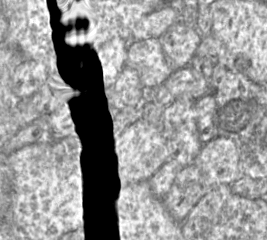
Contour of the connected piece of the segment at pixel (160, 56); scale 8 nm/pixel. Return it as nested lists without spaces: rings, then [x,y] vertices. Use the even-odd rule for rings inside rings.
[[[156,37],[129,41],[126,65],[137,71],[145,89],[163,85],[173,72]]]

